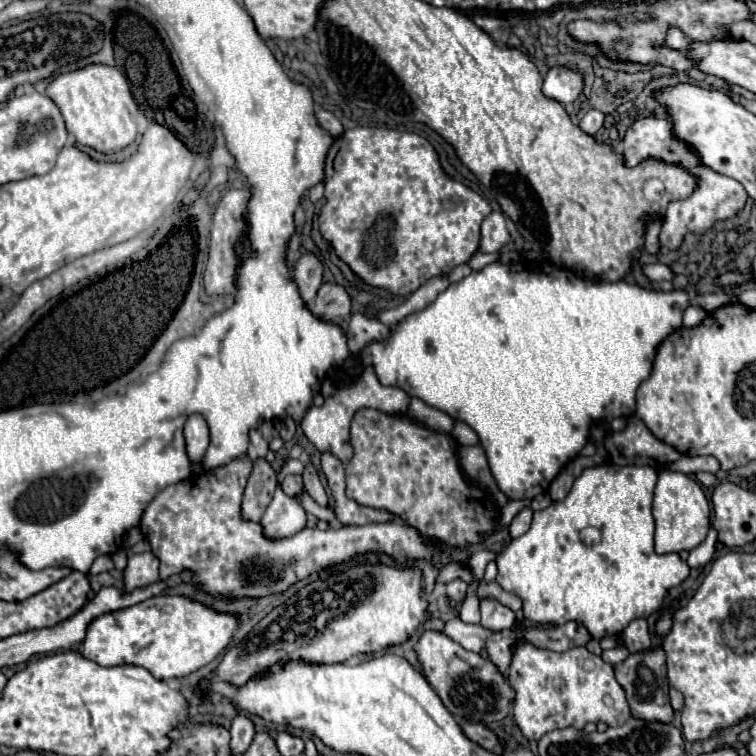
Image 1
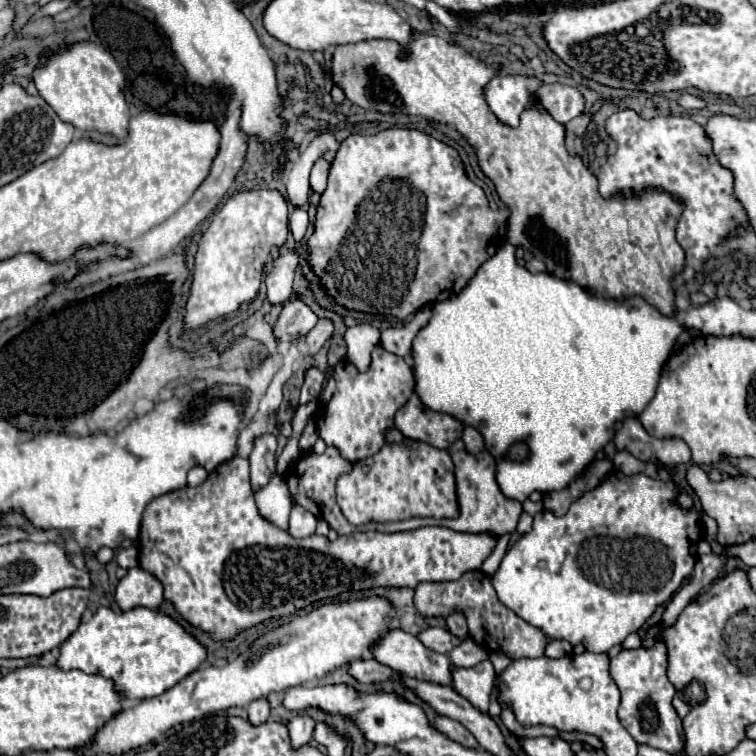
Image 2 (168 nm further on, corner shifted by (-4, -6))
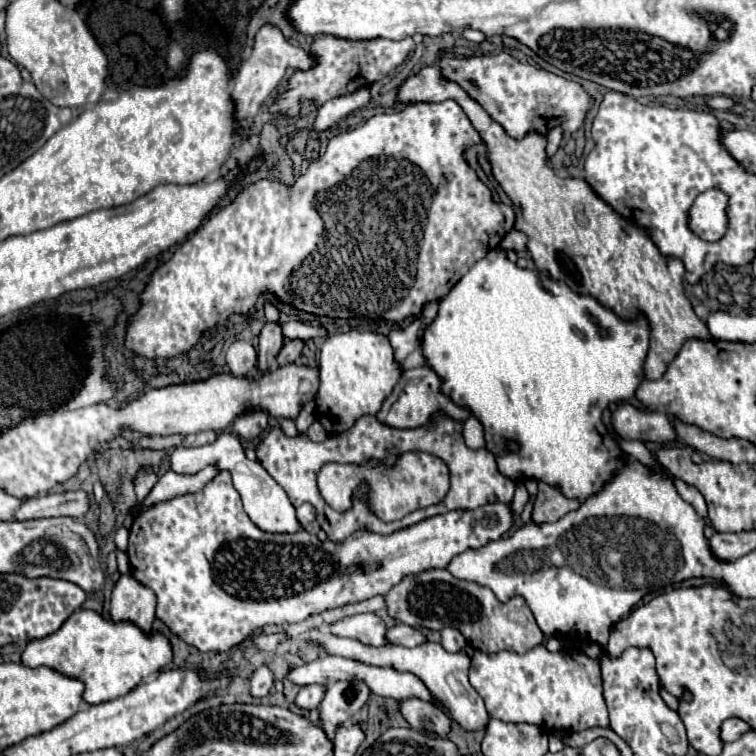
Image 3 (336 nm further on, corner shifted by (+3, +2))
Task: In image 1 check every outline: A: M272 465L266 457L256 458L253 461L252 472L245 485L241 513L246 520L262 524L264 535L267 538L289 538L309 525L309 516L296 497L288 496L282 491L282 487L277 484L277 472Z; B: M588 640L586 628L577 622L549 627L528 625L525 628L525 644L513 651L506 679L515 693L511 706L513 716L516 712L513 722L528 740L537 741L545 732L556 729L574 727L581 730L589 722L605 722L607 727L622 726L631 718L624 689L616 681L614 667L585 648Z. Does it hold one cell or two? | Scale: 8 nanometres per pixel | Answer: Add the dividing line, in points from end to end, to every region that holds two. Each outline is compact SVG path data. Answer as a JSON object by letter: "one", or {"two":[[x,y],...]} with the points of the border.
{"A":{"two":[[277,484],[268,505],[259,519],[260,522]]},"B":{"two":[[525,643],[528,642],[537,647],[556,651],[563,651],[573,646],[584,647]]}}

